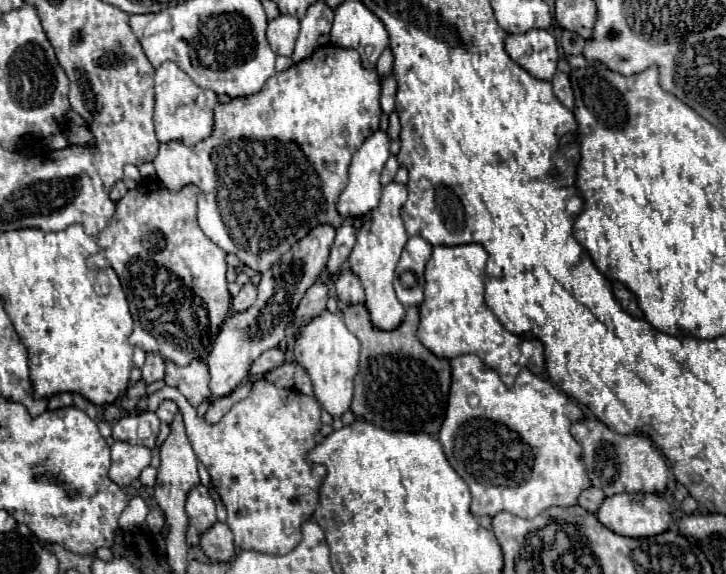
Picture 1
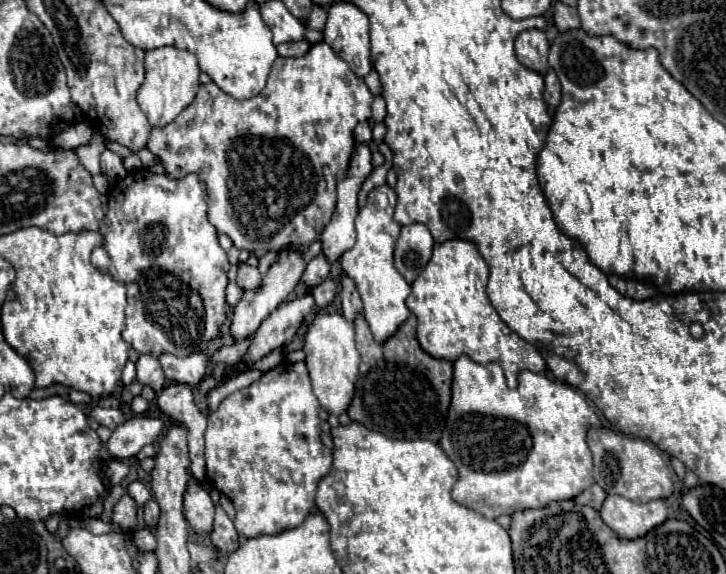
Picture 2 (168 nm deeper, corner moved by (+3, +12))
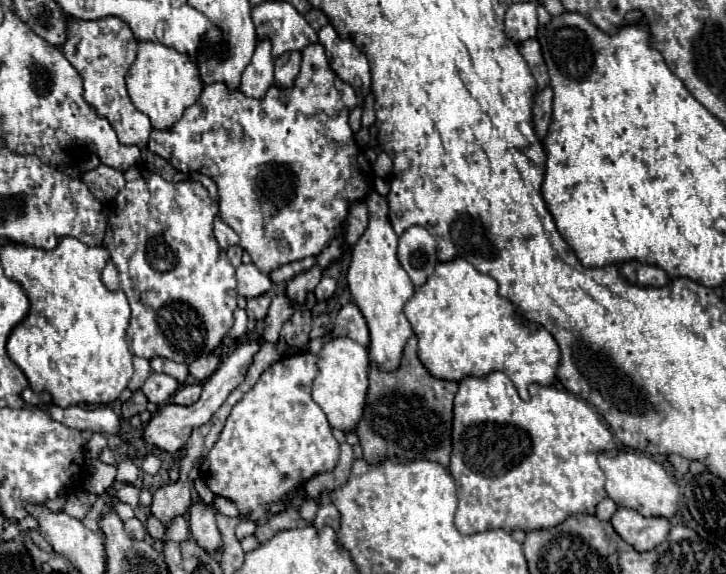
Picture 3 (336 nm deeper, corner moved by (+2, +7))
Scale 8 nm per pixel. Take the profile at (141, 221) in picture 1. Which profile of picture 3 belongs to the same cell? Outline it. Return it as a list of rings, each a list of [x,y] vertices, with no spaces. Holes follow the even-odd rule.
[[[142,165],[130,167],[124,179],[126,187],[116,195],[108,215],[104,247],[110,251],[112,263],[118,269],[120,289],[130,301],[132,317],[128,337],[132,341],[132,353],[144,359],[164,357],[176,363],[190,363],[200,355],[212,353],[234,325],[238,297],[234,267],[212,233],[218,205],[210,199],[202,183],[168,183]]]

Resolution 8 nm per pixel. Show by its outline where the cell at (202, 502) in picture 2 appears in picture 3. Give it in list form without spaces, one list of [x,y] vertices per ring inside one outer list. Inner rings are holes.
[[[194,503],[190,507],[190,533],[208,553],[222,549],[222,535],[218,531],[214,511],[204,503]]]

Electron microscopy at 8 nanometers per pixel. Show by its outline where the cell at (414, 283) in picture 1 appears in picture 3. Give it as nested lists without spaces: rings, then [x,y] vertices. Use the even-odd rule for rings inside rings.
[[[420,225],[406,229],[398,239],[398,261],[416,287],[424,285],[438,263],[436,239]]]

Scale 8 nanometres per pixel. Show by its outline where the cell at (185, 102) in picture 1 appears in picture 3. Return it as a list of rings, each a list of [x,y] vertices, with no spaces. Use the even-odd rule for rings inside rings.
[[[152,41],[138,43],[136,61],[130,65],[126,75],[126,87],[134,107],[150,117],[154,129],[170,129],[204,89],[198,67],[184,53]]]

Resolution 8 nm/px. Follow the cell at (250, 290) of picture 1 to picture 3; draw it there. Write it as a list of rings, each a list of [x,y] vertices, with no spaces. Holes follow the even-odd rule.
[[[248,263],[248,265],[240,265],[236,269],[236,291],[238,295],[246,297],[246,299],[252,299],[252,297],[258,297],[262,293],[268,293],[272,289],[272,281],[268,275],[264,275],[254,263]]]

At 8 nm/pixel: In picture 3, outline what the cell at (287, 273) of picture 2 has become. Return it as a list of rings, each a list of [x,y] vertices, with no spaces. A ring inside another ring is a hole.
[[[264,293],[260,297],[254,297],[254,299],[248,299],[248,317],[252,319],[264,319],[266,317],[266,311],[268,311],[268,305],[270,305],[270,295]]]

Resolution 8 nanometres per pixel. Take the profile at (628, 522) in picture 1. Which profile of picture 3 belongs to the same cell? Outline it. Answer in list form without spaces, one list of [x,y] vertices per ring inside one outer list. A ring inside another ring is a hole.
[[[618,509],[612,517],[612,527],[616,533],[632,545],[636,551],[650,551],[658,547],[670,531],[670,523],[664,517],[642,517],[632,509]]]

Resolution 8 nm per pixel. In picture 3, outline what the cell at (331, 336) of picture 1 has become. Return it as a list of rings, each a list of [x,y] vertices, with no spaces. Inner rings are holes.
[[[348,337],[332,339],[318,353],[318,367],[320,367],[320,373],[314,379],[314,387],[312,387],[314,401],[322,407],[322,411],[326,413],[334,429],[340,429],[344,433],[354,431],[364,413],[364,405],[366,405],[368,371],[370,371],[368,349]]]

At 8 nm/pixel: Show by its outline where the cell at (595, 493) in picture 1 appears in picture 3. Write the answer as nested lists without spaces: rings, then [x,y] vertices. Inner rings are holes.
[[[606,497],[604,501],[598,503],[598,507],[596,507],[596,517],[602,519],[602,521],[610,521],[612,515],[616,513],[616,509],[618,509],[618,505],[616,505],[612,499]]]

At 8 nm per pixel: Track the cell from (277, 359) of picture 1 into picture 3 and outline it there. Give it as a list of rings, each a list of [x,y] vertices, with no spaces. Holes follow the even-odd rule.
[[[212,353],[202,355],[196,361],[188,363],[188,373],[198,381],[206,381],[218,369],[218,365],[220,365],[220,359],[216,355],[212,355]]]

